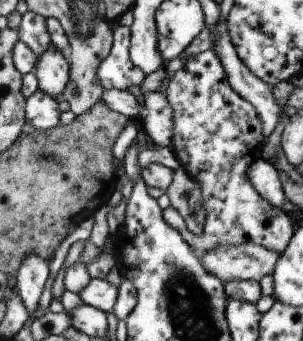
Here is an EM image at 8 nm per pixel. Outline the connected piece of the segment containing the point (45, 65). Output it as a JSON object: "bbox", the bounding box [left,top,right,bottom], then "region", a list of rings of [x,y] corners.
{"bbox":[34,46,71,99],"region":[[[52,46],[40,56],[34,72],[41,90],[46,94],[52,94],[54,98],[62,99],[70,82],[71,68],[67,54]]]}

